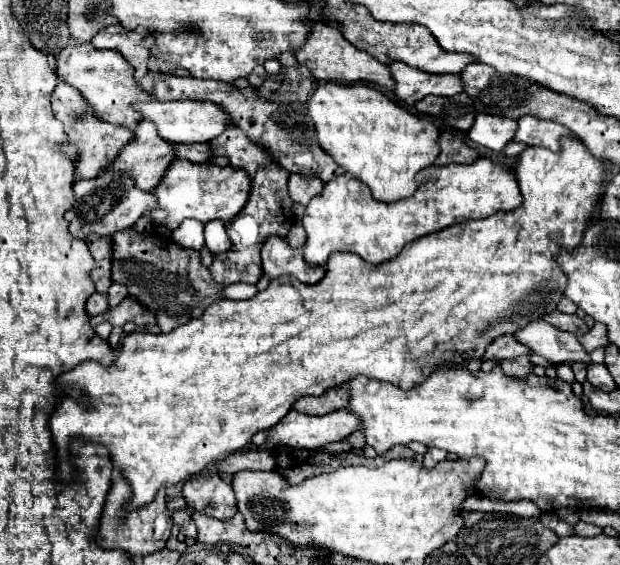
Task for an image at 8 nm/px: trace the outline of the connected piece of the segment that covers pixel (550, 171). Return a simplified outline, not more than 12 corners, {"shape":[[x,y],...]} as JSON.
{"shape":[[604,161],[522,205],[270,281],[56,387],[56,475],[124,513],[356,375],[408,389],[556,311]]}

